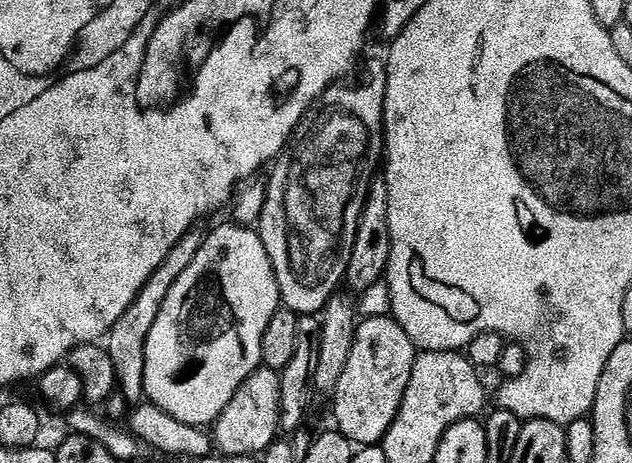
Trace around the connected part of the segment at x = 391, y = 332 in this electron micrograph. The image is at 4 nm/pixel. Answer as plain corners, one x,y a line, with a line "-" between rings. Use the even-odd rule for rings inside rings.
393,317
359,321
354,331
352,356
348,356
344,376
340,376
340,384
332,395
338,433
359,447
379,445
400,412
408,380
412,380
415,357
413,340

